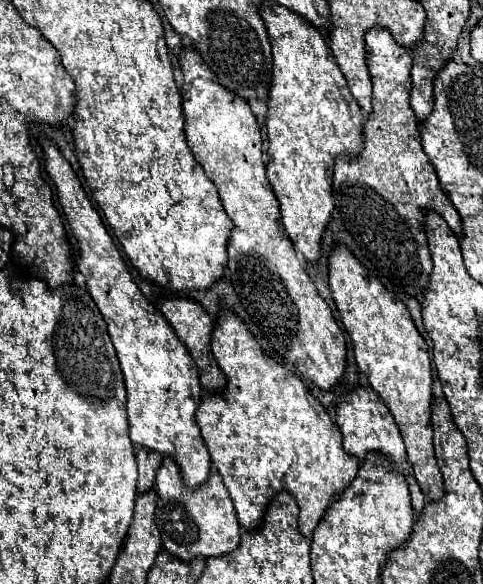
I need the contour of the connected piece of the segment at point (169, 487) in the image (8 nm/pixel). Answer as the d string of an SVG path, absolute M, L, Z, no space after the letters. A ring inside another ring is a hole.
M164 457L160 465L160 475L156 473L156 493L156 525L160 529L164 549L172 555L180 557L182 561L192 561L194 555L220 557L238 547L242 533L240 523L236 519L236 509L232 505L230 493L226 491L222 477L216 469L212 469L204 485L190 489L184 485L178 463L172 457Z

